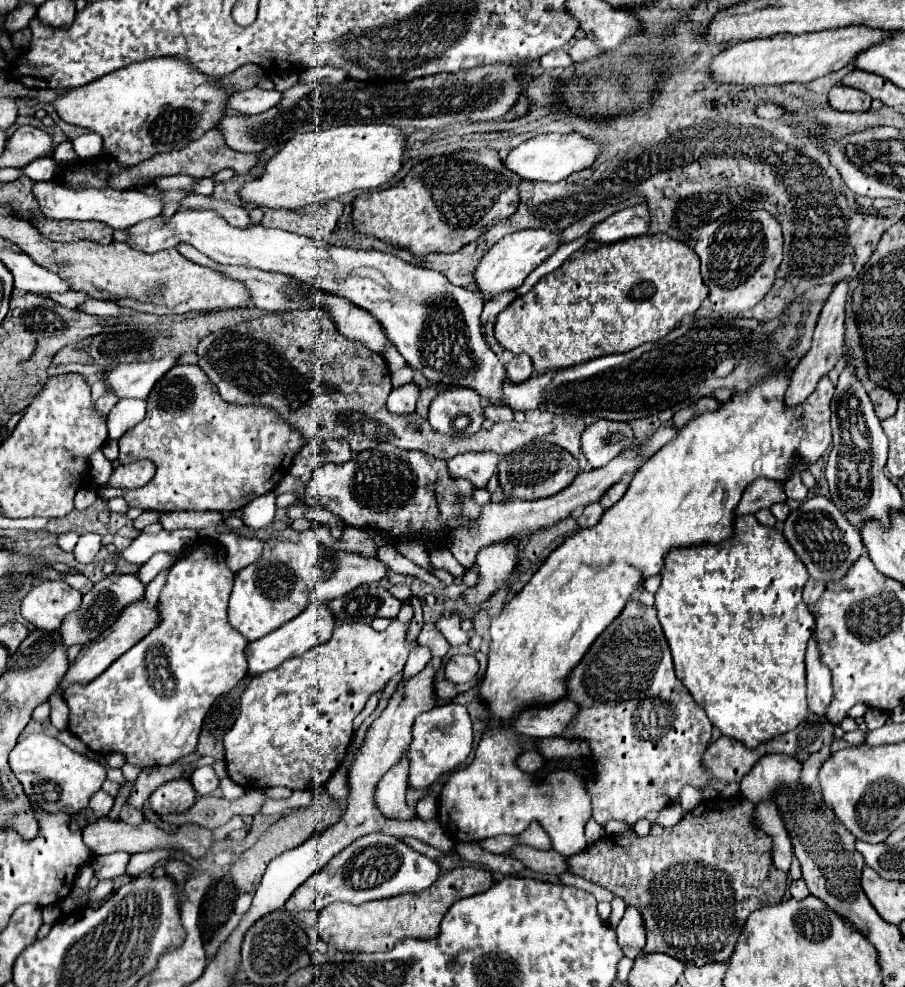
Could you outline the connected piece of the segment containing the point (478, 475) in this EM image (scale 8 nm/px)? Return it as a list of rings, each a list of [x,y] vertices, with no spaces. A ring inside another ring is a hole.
[[[467,452],[467,454],[453,456],[447,462],[447,466],[453,476],[467,478],[477,488],[481,488],[489,482],[493,472],[497,470],[497,462],[499,458],[495,452]]]

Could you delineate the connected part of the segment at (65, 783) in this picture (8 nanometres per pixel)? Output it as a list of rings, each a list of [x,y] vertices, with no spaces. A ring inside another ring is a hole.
[[[29,734],[17,742],[9,754],[9,764],[31,804],[49,814],[65,812],[75,816],[89,804],[91,794],[97,792],[105,780],[105,768],[99,762],[69,750],[57,738],[47,734]]]

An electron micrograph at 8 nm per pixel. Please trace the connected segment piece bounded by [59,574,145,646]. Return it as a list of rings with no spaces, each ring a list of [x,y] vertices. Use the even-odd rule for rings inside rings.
[[[111,574],[105,580],[97,582],[91,592],[87,592],[83,596],[83,602],[79,606],[77,612],[69,614],[69,618],[65,618],[65,624],[59,628],[63,642],[67,646],[73,644],[85,644],[89,640],[95,640],[101,632],[105,632],[121,614],[121,610],[133,602],[139,602],[145,596],[145,584],[139,580],[137,574]]]

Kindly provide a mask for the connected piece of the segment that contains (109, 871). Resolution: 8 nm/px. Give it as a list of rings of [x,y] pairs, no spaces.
[[[115,852],[115,854],[107,854],[107,856],[95,856],[93,858],[95,876],[99,880],[121,876],[125,872],[125,866],[127,866],[129,858],[131,858],[131,854],[125,854],[125,852]]]

